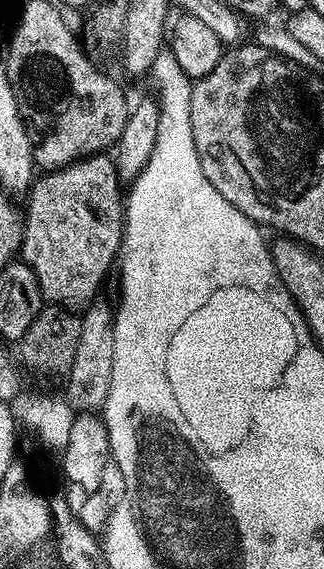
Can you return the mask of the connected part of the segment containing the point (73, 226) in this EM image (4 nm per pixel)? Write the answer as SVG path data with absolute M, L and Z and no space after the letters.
M105 154L86 156L69 167L46 171L43 176L27 192L29 209L23 212L25 233L19 256L35 274L42 297L50 305L84 310L98 299L97 291L121 250L125 226L123 184L117 179L112 159Z

